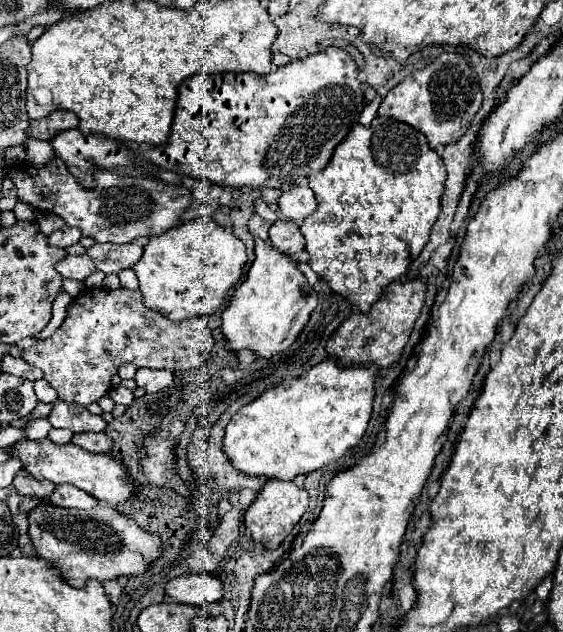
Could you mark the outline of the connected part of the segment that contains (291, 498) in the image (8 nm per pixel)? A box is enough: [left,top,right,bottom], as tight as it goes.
[243,480,309,548]

